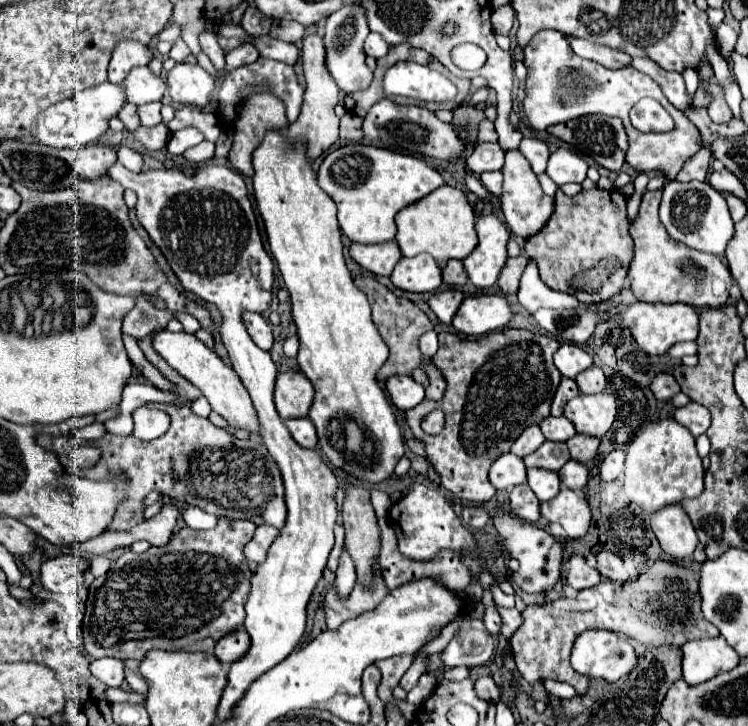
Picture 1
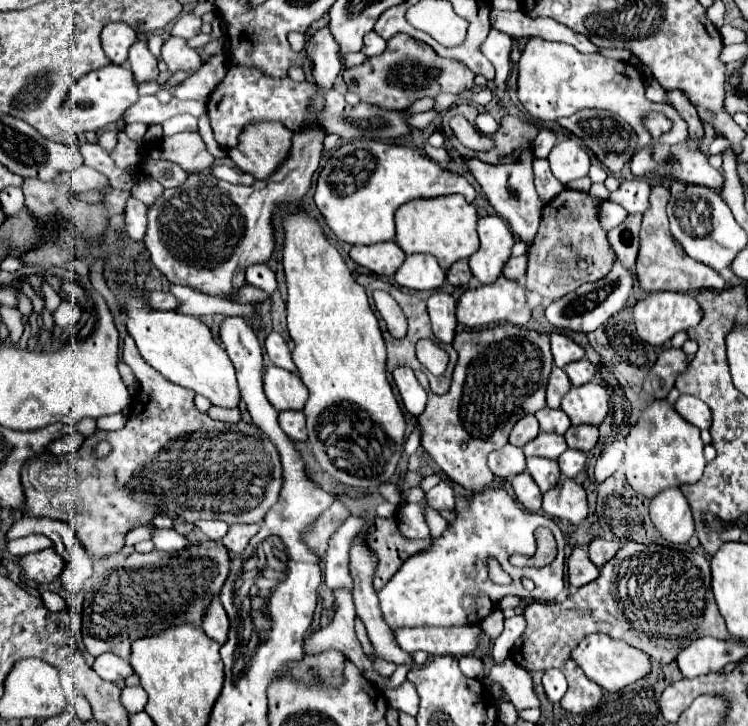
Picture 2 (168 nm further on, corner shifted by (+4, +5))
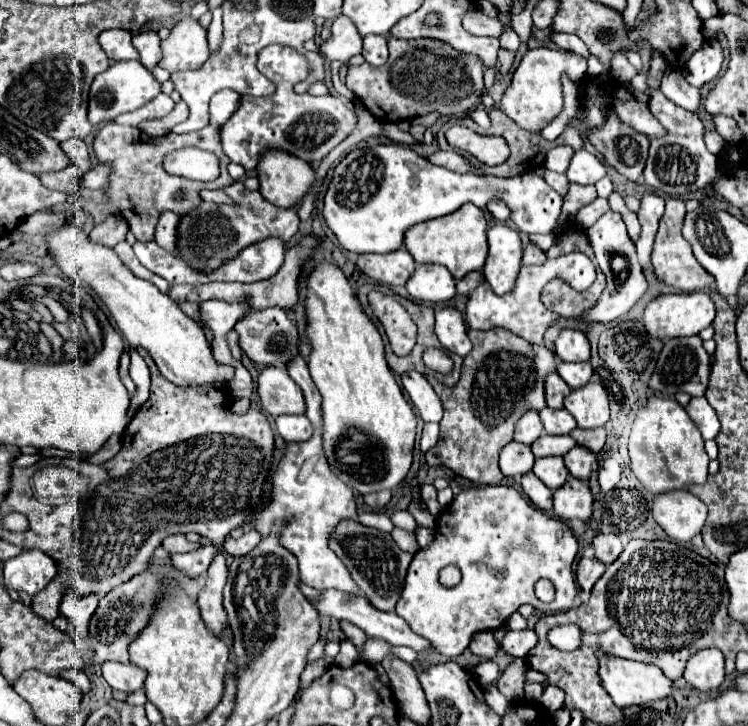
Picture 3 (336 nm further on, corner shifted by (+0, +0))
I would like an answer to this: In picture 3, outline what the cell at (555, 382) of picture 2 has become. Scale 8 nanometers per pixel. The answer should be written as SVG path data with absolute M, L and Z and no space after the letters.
M553 372L547 376L545 380L545 396L547 396L547 406L551 408L563 408L563 400L565 396L571 392L571 388L567 388L565 380Z

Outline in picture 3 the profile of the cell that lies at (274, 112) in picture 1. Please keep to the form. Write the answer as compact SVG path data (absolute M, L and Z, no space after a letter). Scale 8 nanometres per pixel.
M265 148L257 164L259 192L279 208L295 206L309 192L315 172L311 164L295 158L287 150Z

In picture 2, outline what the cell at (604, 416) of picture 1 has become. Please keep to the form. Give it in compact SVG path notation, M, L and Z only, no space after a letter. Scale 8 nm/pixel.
M595 381L571 387L561 399L561 409L569 415L573 425L599 425L609 411L607 391Z

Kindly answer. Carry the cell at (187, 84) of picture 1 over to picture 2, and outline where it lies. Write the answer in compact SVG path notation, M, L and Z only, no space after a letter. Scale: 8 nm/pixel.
M173 35L161 47L161 61L165 61L165 65L171 73L175 73L179 69L197 71L201 67L199 53L195 49L191 49L183 37L173 37Z

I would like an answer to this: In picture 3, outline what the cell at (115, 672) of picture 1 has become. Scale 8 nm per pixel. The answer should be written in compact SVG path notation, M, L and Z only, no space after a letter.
M105 662L103 664L103 678L113 690L119 692L135 692L143 688L147 672L135 664L119 664L119 662Z

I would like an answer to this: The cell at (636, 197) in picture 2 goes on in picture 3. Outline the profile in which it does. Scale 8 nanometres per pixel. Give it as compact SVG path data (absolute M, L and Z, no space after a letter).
M645 194L641 198L641 206L637 210L637 218L641 222L641 238L637 242L637 254L643 268L649 266L649 254L651 254L655 232L659 228L659 218L663 214L663 208L665 202L657 194Z

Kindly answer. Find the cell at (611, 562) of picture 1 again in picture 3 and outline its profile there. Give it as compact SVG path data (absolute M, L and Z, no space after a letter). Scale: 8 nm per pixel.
M597 534L593 538L593 548L595 548L595 556L609 566L623 552L623 542L615 534Z

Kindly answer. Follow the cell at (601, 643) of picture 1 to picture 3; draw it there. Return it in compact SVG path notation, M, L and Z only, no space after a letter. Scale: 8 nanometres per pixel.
M595 652L597 660L599 660L599 680L601 686L607 690L607 694L611 696L613 704L619 708L627 708L633 704L645 704L645 702L653 702L659 698L665 698L671 694L671 680L661 672L661 668L653 666L653 664L645 664L645 662L635 662L635 660L627 660L627 658L617 658L611 656L607 652Z

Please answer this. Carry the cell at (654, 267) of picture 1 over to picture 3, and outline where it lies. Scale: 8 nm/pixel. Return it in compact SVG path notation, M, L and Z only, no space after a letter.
M667 198L665 200L665 214L659 220L659 232L655 236L655 244L653 244L653 252L651 252L653 272L661 282L665 282L667 286L673 286L677 292L695 292L695 290L711 288L713 278L695 260L695 256L691 252L691 246L681 236L683 216L685 216L685 202L679 200L679 198Z

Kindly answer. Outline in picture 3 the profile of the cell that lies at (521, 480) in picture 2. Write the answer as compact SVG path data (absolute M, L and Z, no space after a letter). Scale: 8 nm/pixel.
M529 472L529 474L525 474L521 478L521 488L529 496L529 500L533 502L535 508L539 508L543 512L551 512L551 508L553 508L553 502L551 502L553 492L533 472Z

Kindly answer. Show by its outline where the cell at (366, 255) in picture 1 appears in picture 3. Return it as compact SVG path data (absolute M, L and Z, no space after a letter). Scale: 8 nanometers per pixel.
M399 248L389 254L361 254L357 258L357 266L363 274L381 284L399 286L409 280L417 264L405 248Z

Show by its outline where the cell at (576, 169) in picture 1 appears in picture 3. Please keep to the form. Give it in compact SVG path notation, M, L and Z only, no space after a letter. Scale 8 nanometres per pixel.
M577 150L573 154L573 158L571 158L571 164L569 164L565 174L567 174L569 182L575 182L575 184L595 184L607 172L605 172L603 162L595 154L591 154L587 150Z

